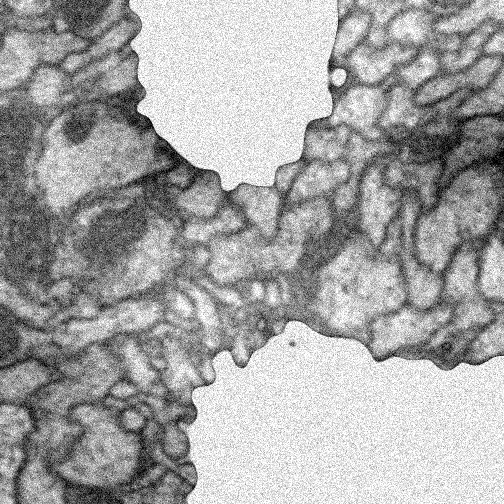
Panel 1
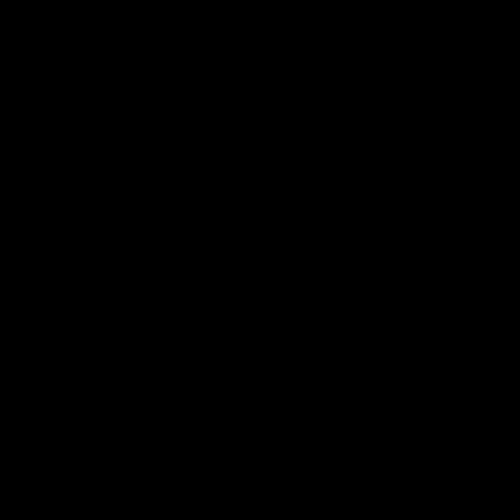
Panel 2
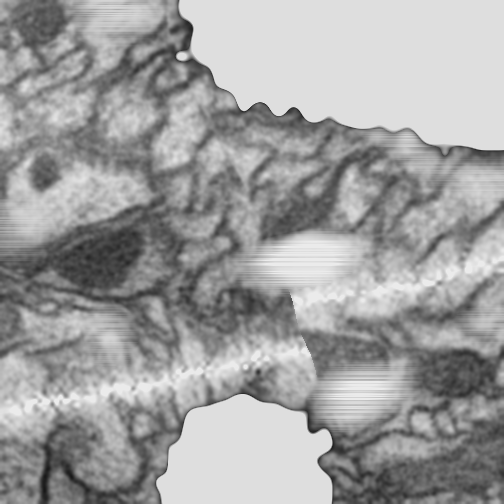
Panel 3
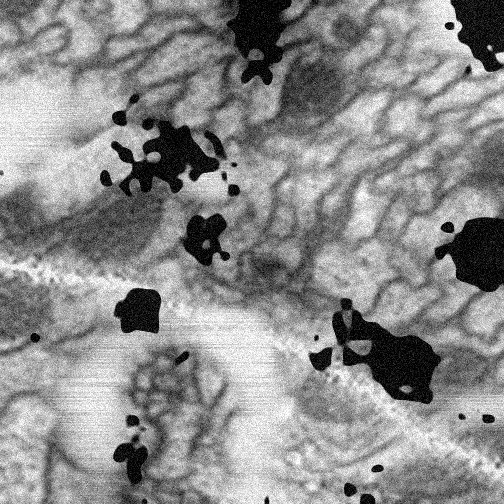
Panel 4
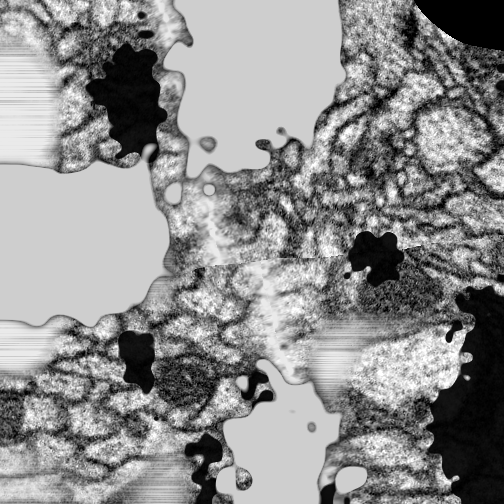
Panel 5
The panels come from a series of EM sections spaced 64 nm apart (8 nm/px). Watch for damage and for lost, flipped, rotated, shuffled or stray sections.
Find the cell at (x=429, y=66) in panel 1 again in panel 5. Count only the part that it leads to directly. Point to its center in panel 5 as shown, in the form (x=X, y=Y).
(x=67, y=344)

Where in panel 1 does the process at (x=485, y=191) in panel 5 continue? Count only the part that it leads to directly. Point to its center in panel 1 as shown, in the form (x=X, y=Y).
(x=108, y=457)

